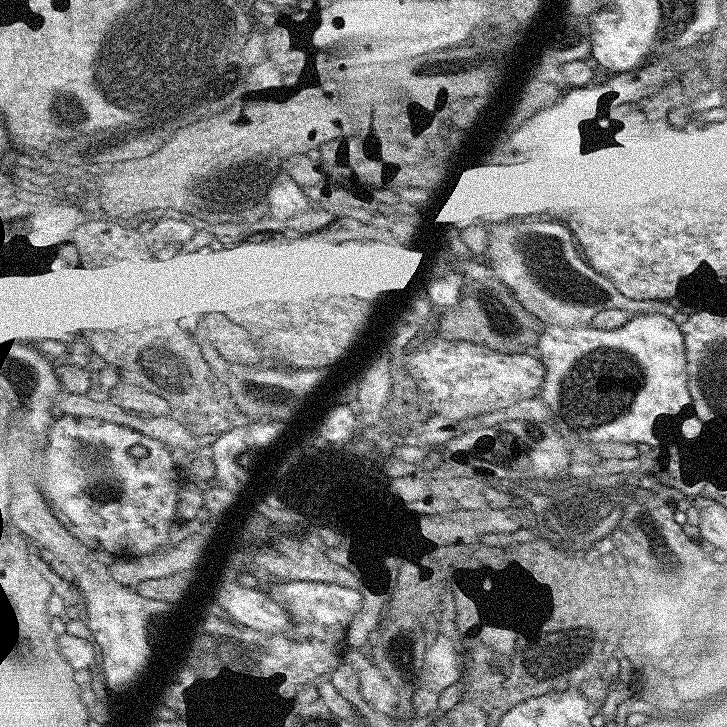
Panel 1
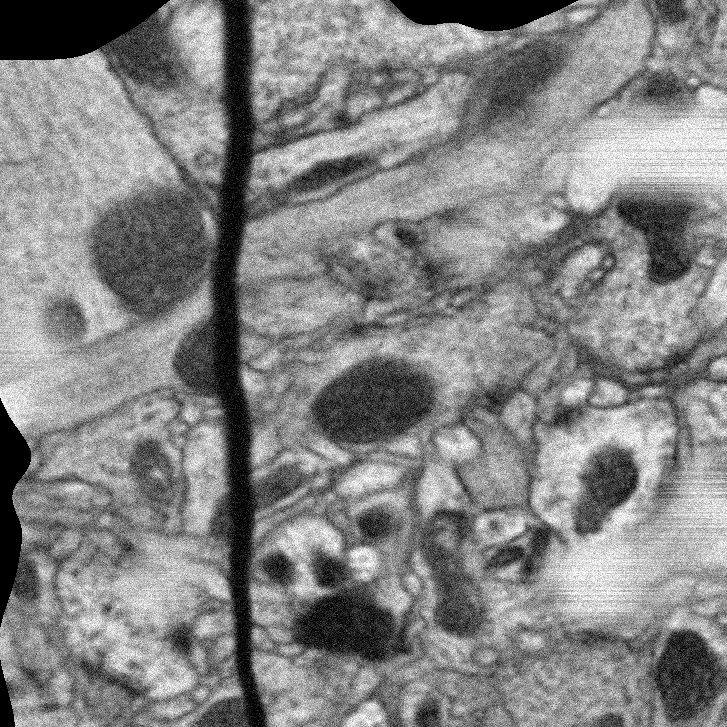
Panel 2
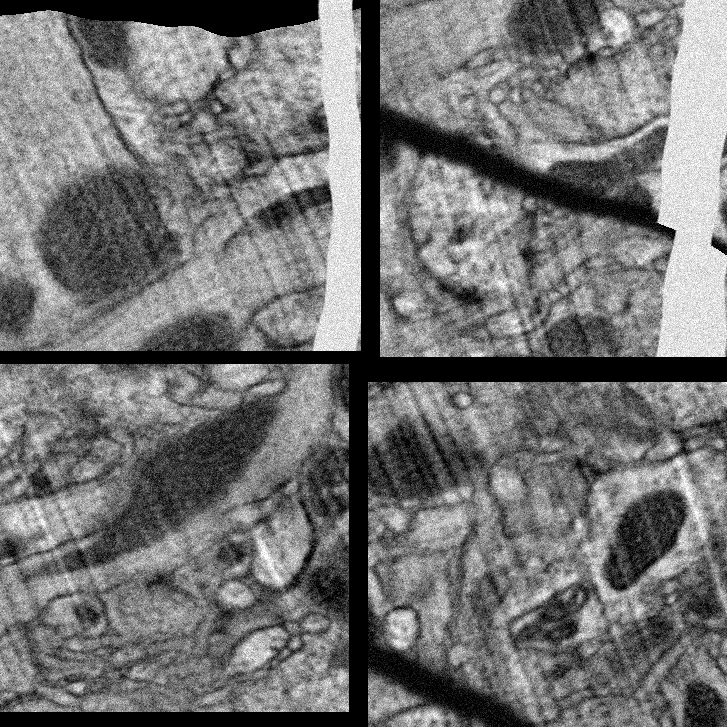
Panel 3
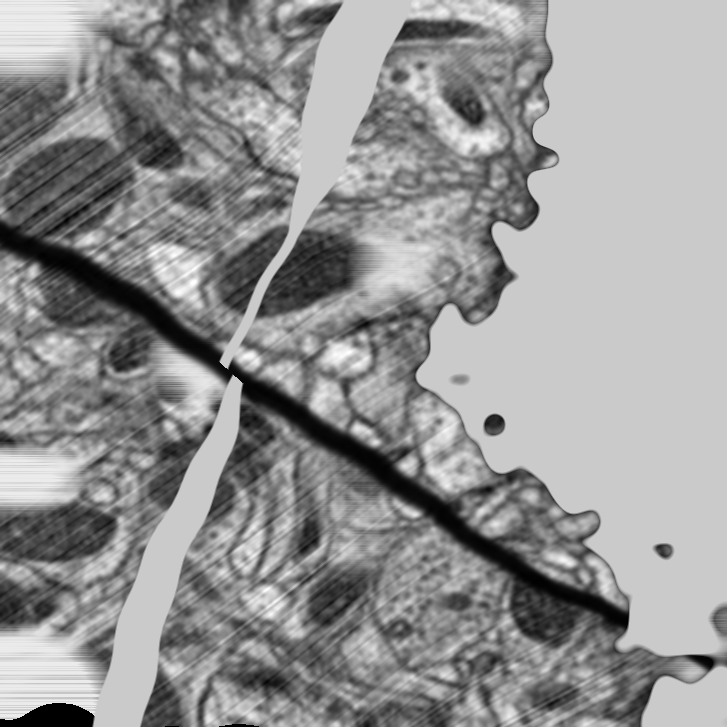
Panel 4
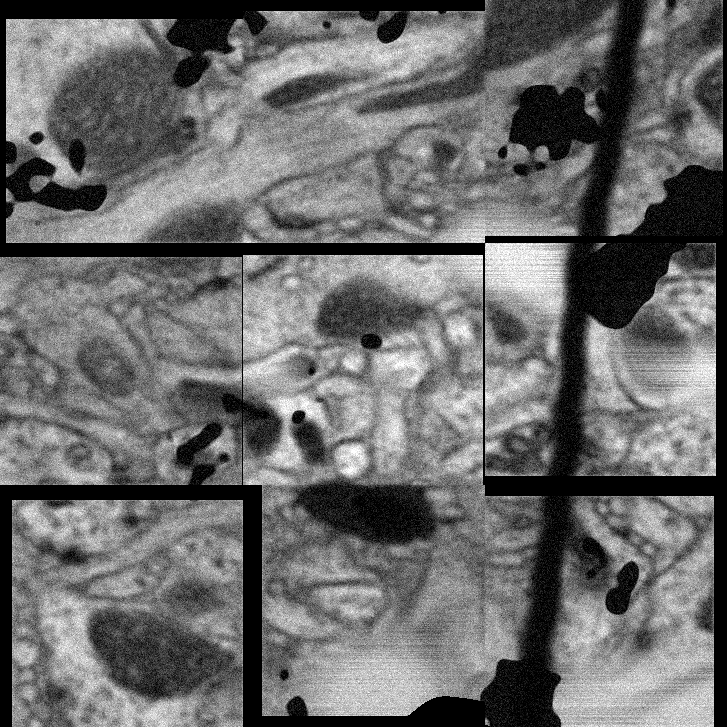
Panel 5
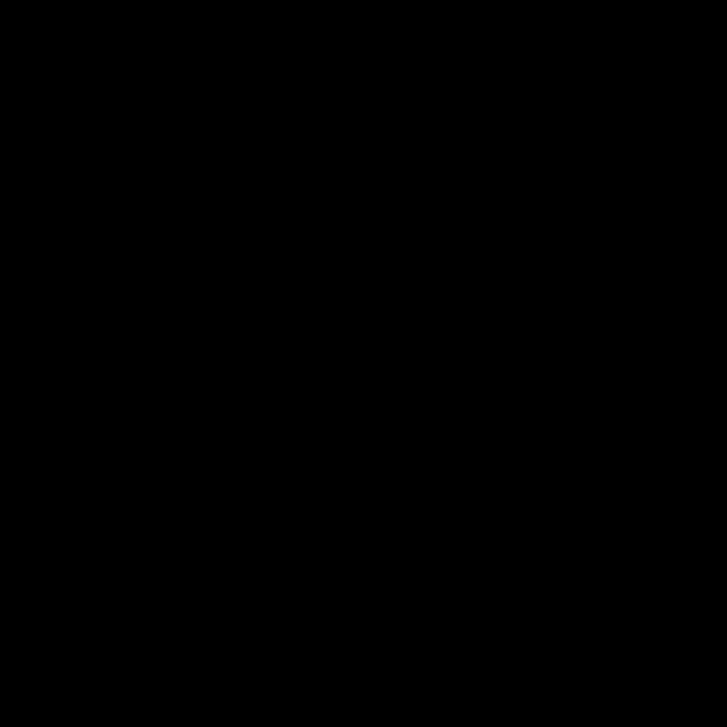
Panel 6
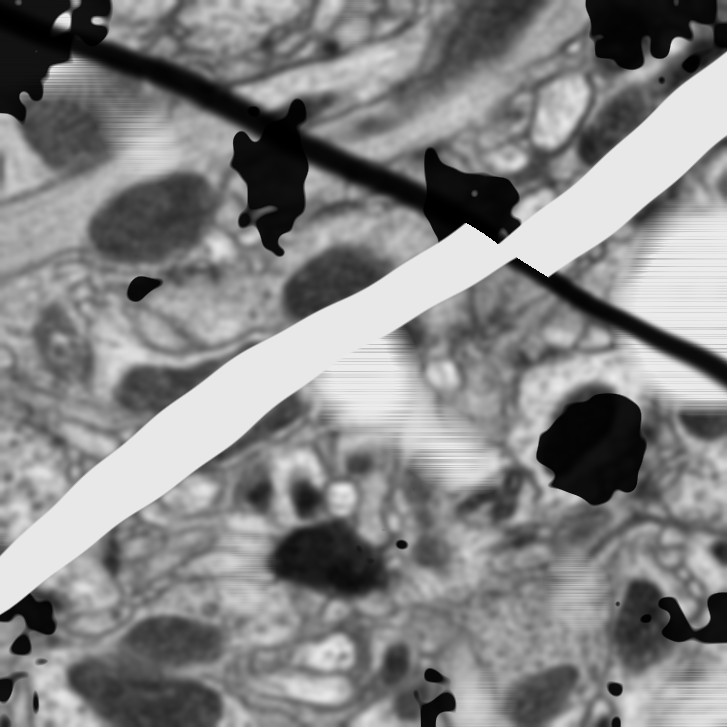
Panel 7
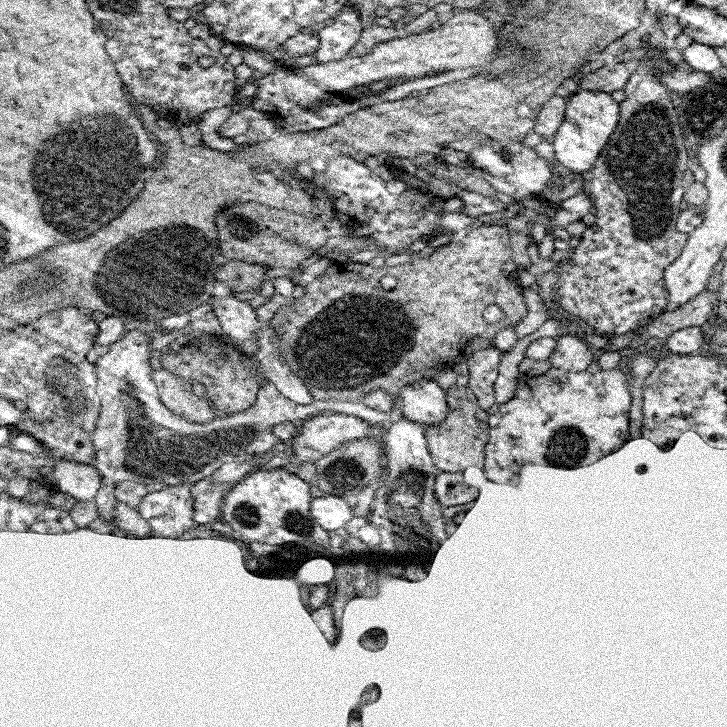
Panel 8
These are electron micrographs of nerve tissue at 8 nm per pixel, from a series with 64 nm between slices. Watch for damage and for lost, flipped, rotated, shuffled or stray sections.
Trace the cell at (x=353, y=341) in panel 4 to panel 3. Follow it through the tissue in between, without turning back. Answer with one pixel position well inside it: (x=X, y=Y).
(x=511, y=488)

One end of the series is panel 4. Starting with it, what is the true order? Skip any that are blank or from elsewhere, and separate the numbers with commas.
4, 8, 2, 7, 3, 5, 1

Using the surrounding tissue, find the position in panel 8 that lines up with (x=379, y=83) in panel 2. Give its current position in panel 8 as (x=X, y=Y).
(x=394, y=15)

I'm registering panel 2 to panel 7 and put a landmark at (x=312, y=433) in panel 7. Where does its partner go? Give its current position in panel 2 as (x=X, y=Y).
(x=321, y=499)

